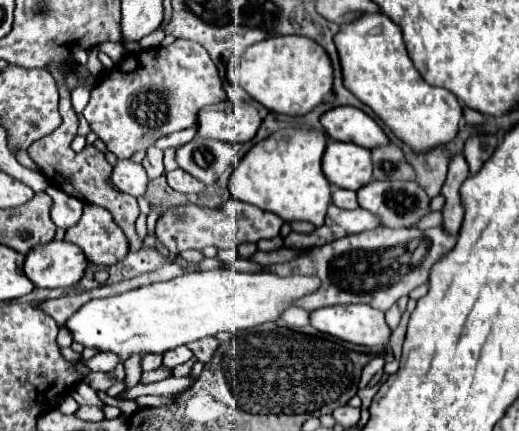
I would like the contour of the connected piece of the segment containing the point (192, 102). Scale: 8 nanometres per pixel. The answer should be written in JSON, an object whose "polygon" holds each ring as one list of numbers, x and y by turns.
{"polygon":[[176,39,168,47,154,47,154,49,142,49,140,53,126,53,114,69,120,71,104,71,102,79,98,79,96,87,90,93,90,101,84,107,82,115,90,123,92,131,98,133,98,137,106,143,108,151,112,151,118,159,132,157,140,149,148,149,166,133,182,131,196,125,198,111,204,105,212,105,226,99,224,85,218,77,218,69,212,63,210,55,204,51,200,43]]}

